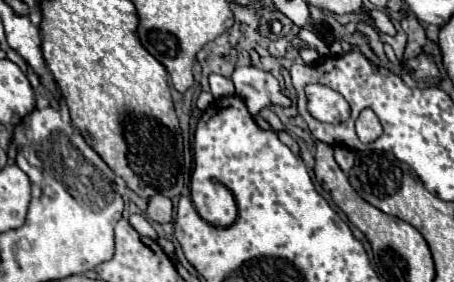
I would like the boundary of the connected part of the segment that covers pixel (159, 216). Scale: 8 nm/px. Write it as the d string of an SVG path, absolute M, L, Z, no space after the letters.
M162 195L150 197L146 215L156 223L170 223L172 221L172 201Z

